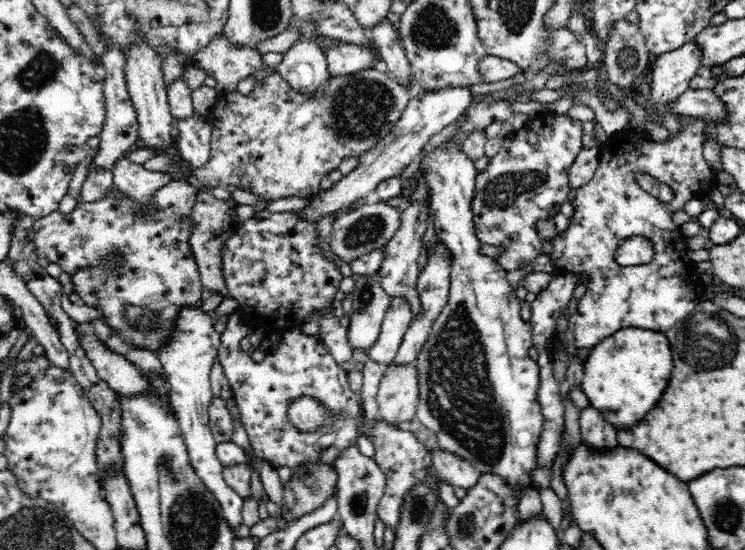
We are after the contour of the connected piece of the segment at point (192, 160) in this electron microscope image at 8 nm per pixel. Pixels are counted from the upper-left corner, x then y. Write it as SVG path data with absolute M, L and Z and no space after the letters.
M192 114L190 118L184 118L184 120L173 118L172 124L175 124L179 130L179 136L175 142L176 153L192 167L202 168L210 160L210 123Z

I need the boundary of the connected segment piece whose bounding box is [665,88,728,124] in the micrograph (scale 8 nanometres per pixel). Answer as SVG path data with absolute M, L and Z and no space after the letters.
M688 88L674 102L666 104L665 108L671 108L674 112L684 114L686 117L713 120L714 124L722 124L728 114L724 103L716 98L714 91L692 90L691 88Z

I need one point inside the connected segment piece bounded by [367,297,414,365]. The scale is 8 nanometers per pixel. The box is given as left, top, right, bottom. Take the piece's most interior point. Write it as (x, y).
(398, 317)

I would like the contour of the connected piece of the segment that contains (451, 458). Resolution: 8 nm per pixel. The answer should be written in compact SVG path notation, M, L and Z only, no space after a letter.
M440 448L430 454L431 465L434 466L434 470L438 472L441 479L448 484L468 490L478 482L481 471L464 458Z

